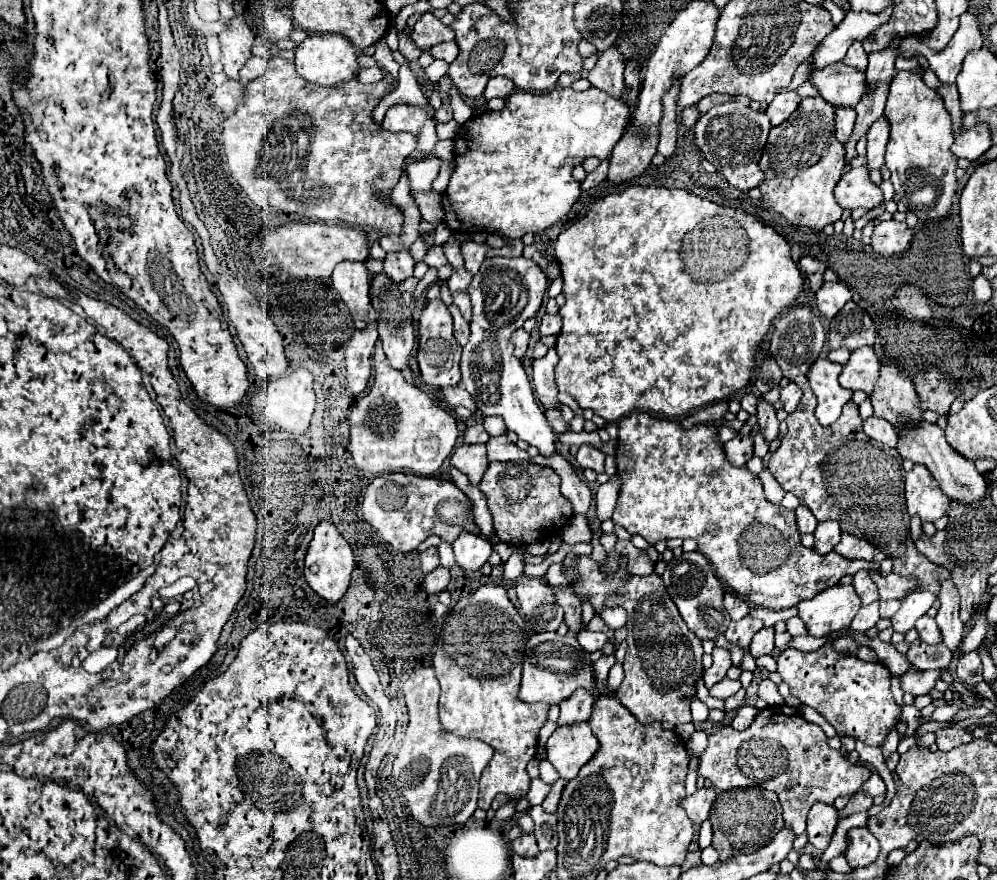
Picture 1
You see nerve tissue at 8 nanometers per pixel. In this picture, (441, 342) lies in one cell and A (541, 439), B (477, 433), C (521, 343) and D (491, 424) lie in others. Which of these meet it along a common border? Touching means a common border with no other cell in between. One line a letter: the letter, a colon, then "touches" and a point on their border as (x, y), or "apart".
A: touches (459, 365)
B: apart
C: apart
D: apart

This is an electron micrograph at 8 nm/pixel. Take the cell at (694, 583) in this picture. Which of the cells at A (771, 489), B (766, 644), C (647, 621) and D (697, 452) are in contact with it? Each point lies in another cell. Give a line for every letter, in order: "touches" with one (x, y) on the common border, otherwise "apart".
A: apart
B: apart
C: touches (678, 610)
D: touches (710, 563)

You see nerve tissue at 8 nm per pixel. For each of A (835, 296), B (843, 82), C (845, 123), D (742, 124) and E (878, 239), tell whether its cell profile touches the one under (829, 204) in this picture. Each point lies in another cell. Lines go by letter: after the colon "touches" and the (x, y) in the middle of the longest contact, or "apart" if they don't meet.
A: apart
B: touches (827, 101)
C: touches (834, 128)
D: touches (760, 156)
E: apart

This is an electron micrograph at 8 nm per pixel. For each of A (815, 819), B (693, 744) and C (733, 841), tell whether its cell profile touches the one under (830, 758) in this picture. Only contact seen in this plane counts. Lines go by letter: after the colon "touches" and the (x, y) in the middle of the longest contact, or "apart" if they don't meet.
A: touches (811, 807)
B: touches (705, 747)
C: touches (766, 789)

